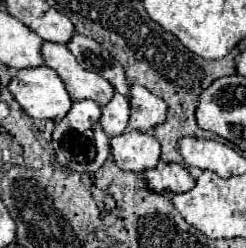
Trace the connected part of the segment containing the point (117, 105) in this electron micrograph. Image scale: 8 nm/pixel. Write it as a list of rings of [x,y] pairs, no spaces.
[[[115,93],[115,97],[103,107],[103,117],[101,117],[103,131],[109,137],[121,135],[129,125],[129,115],[131,115],[131,101],[121,93]]]

